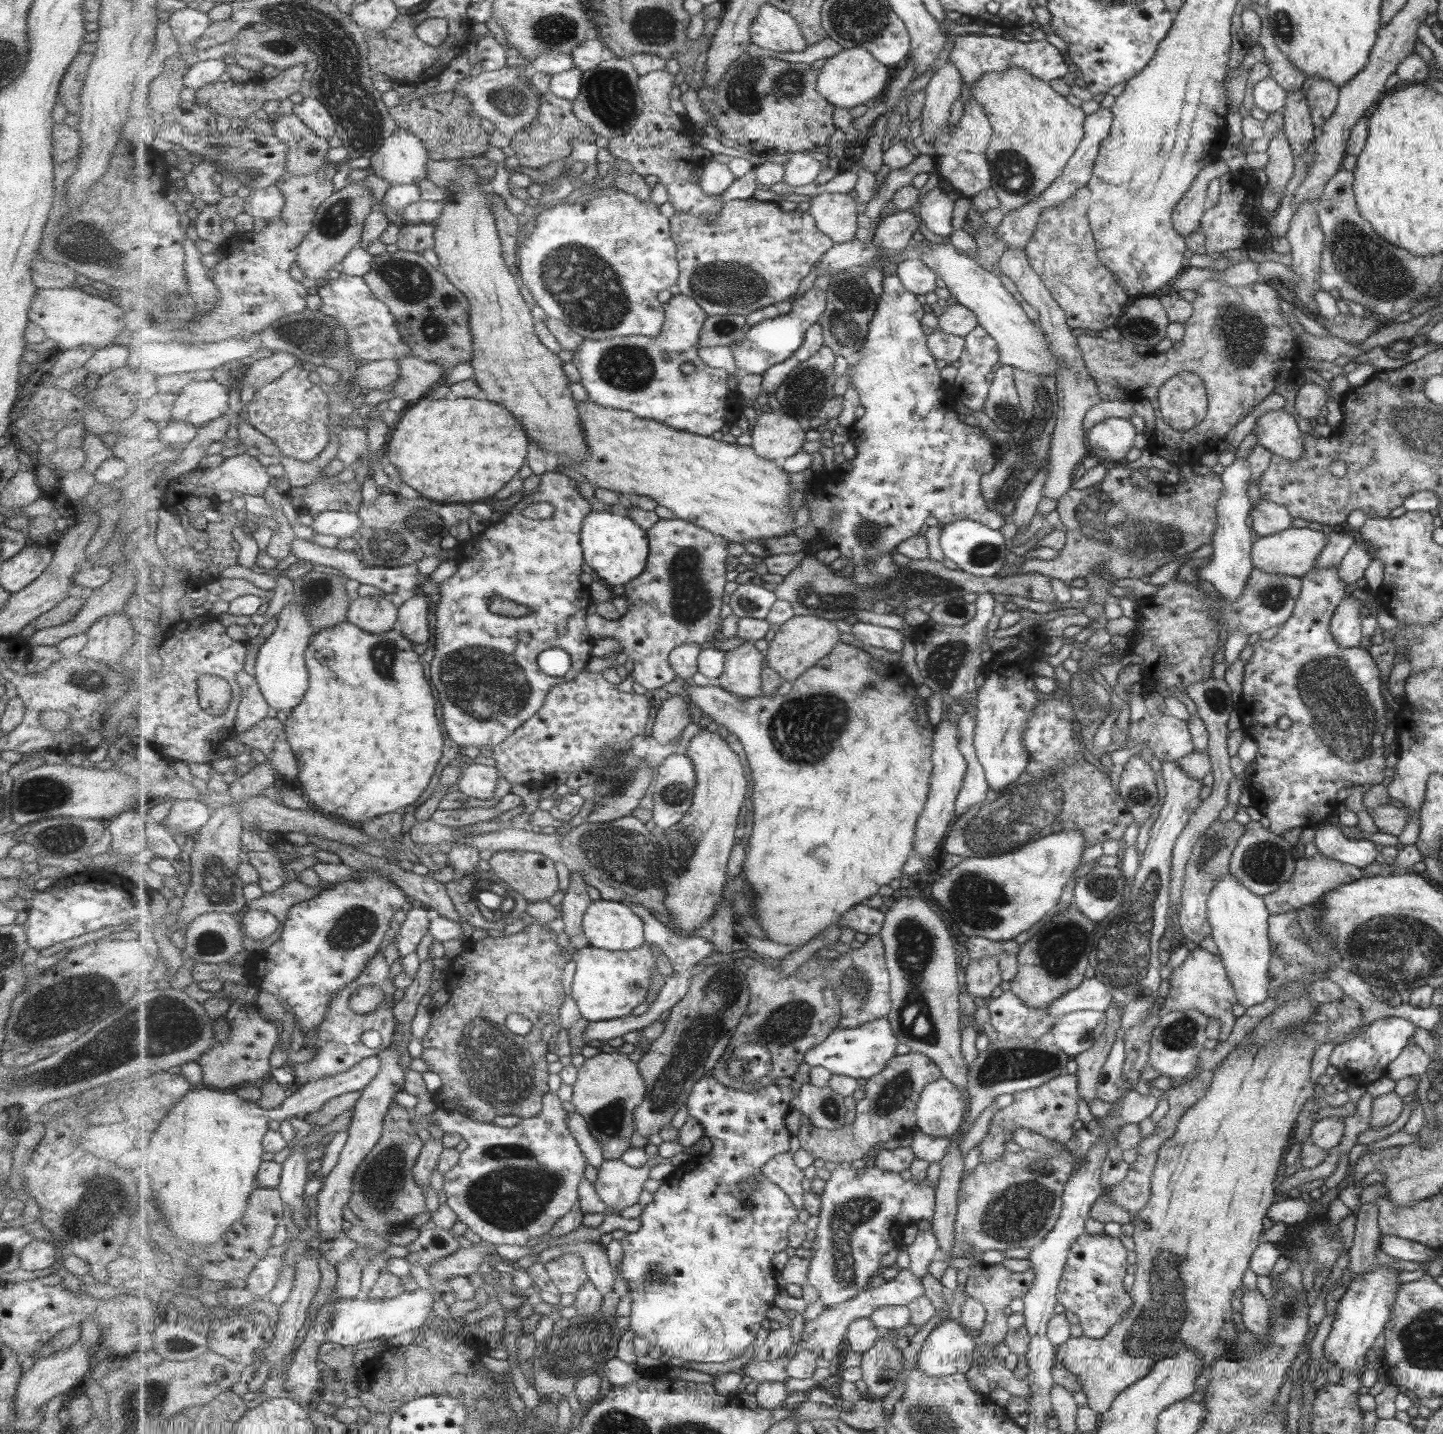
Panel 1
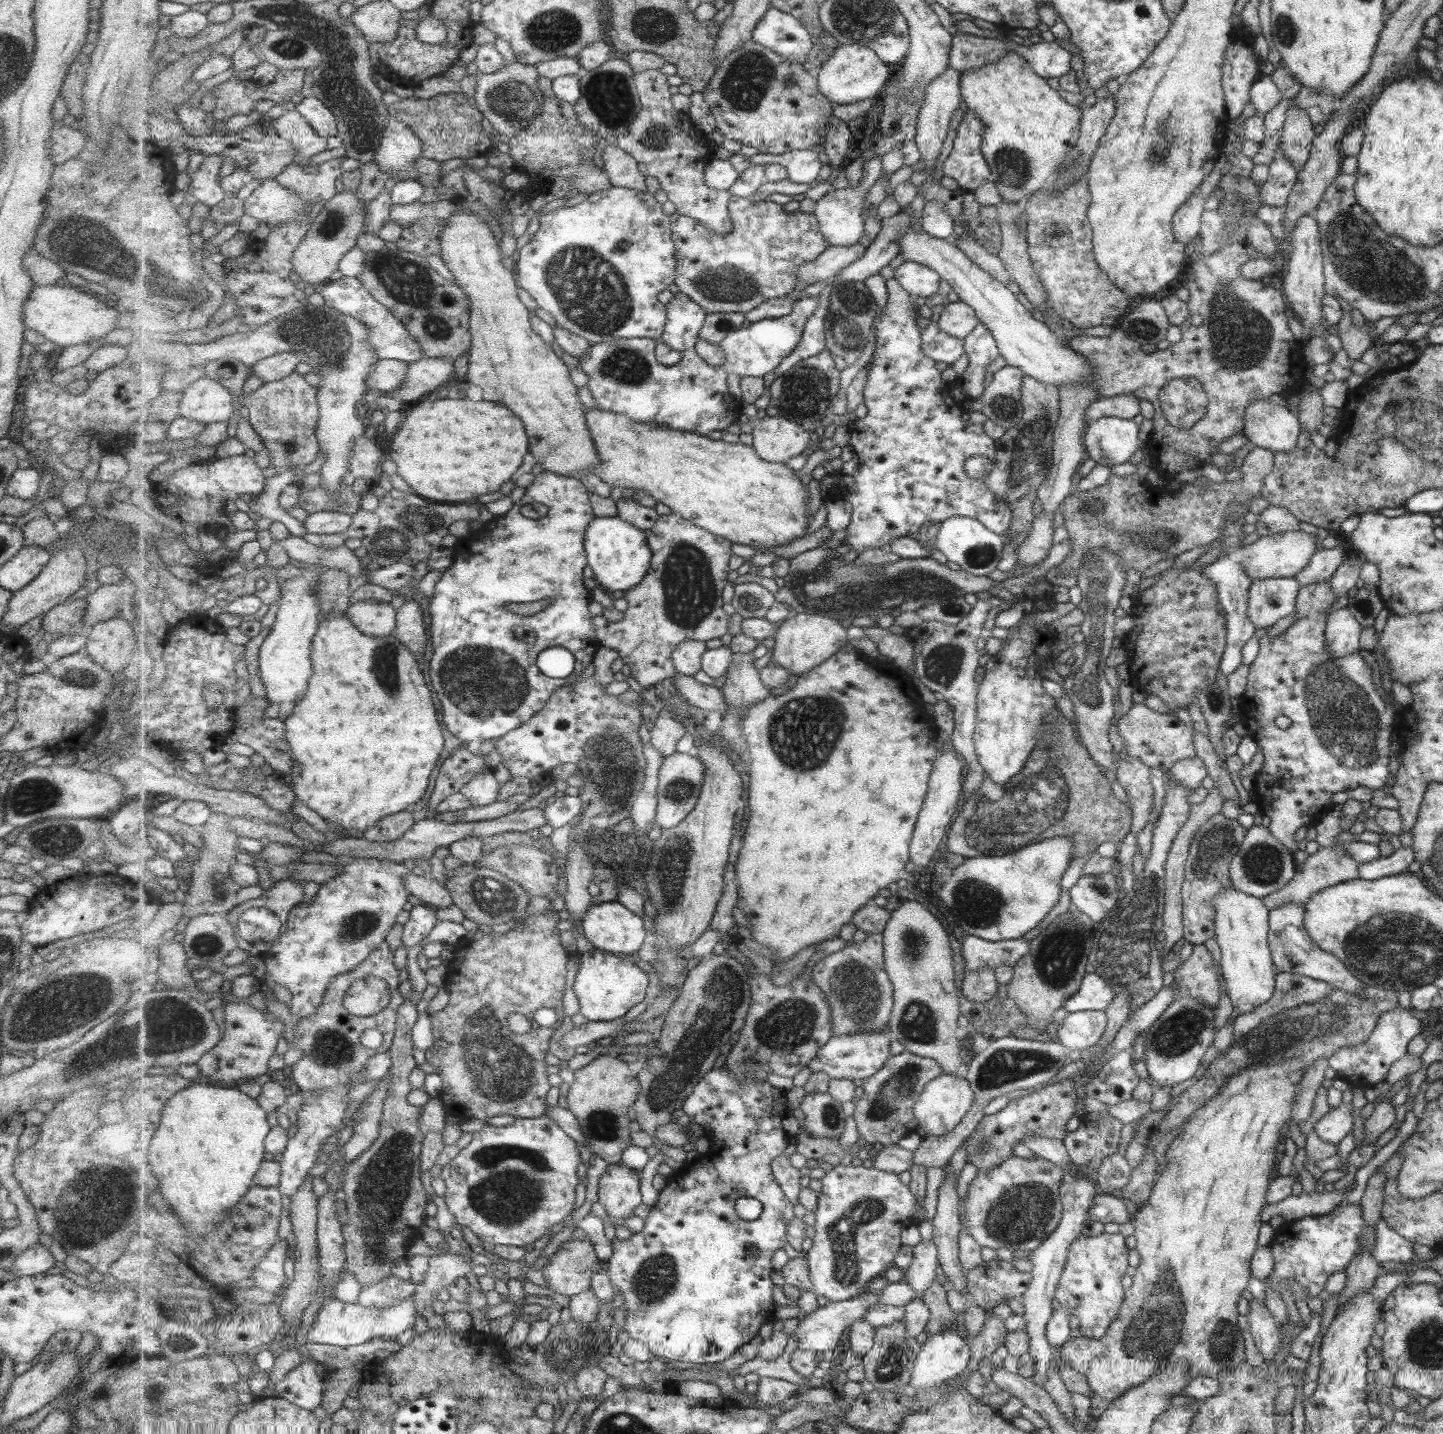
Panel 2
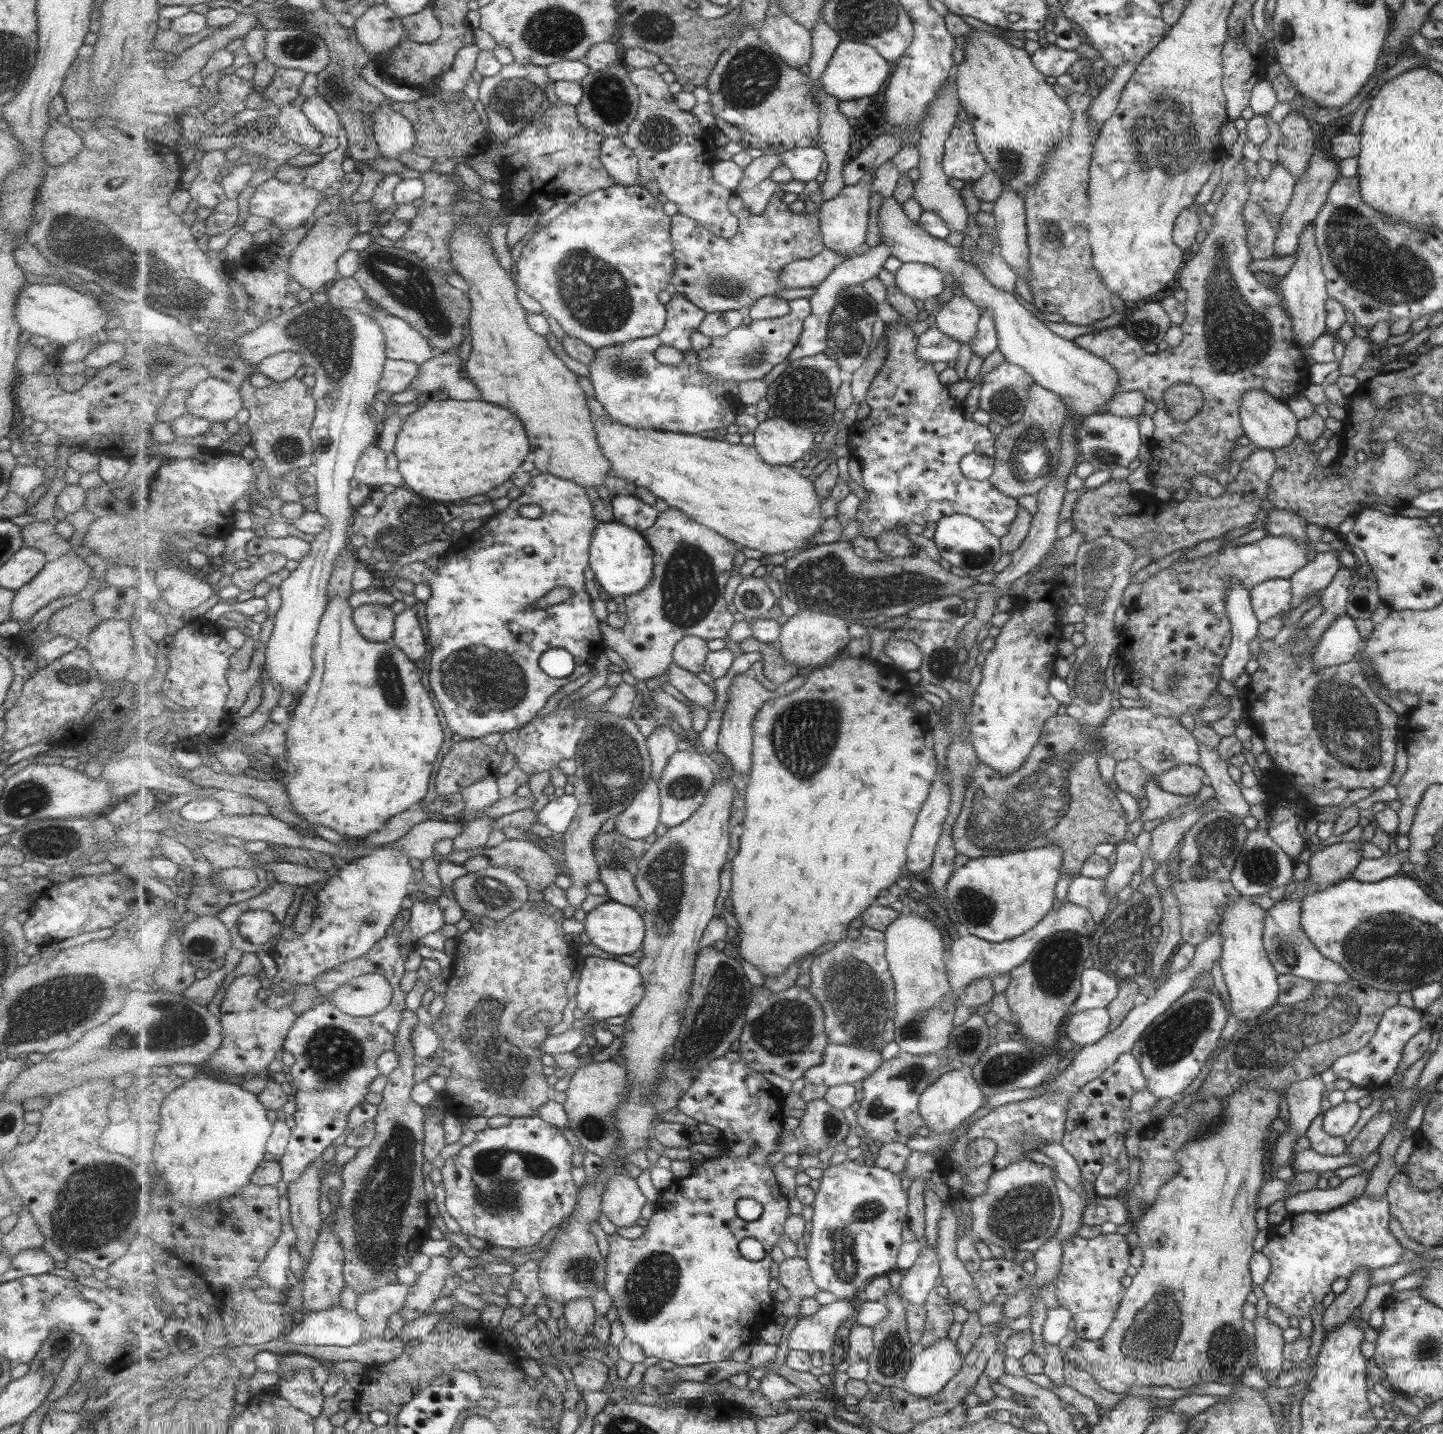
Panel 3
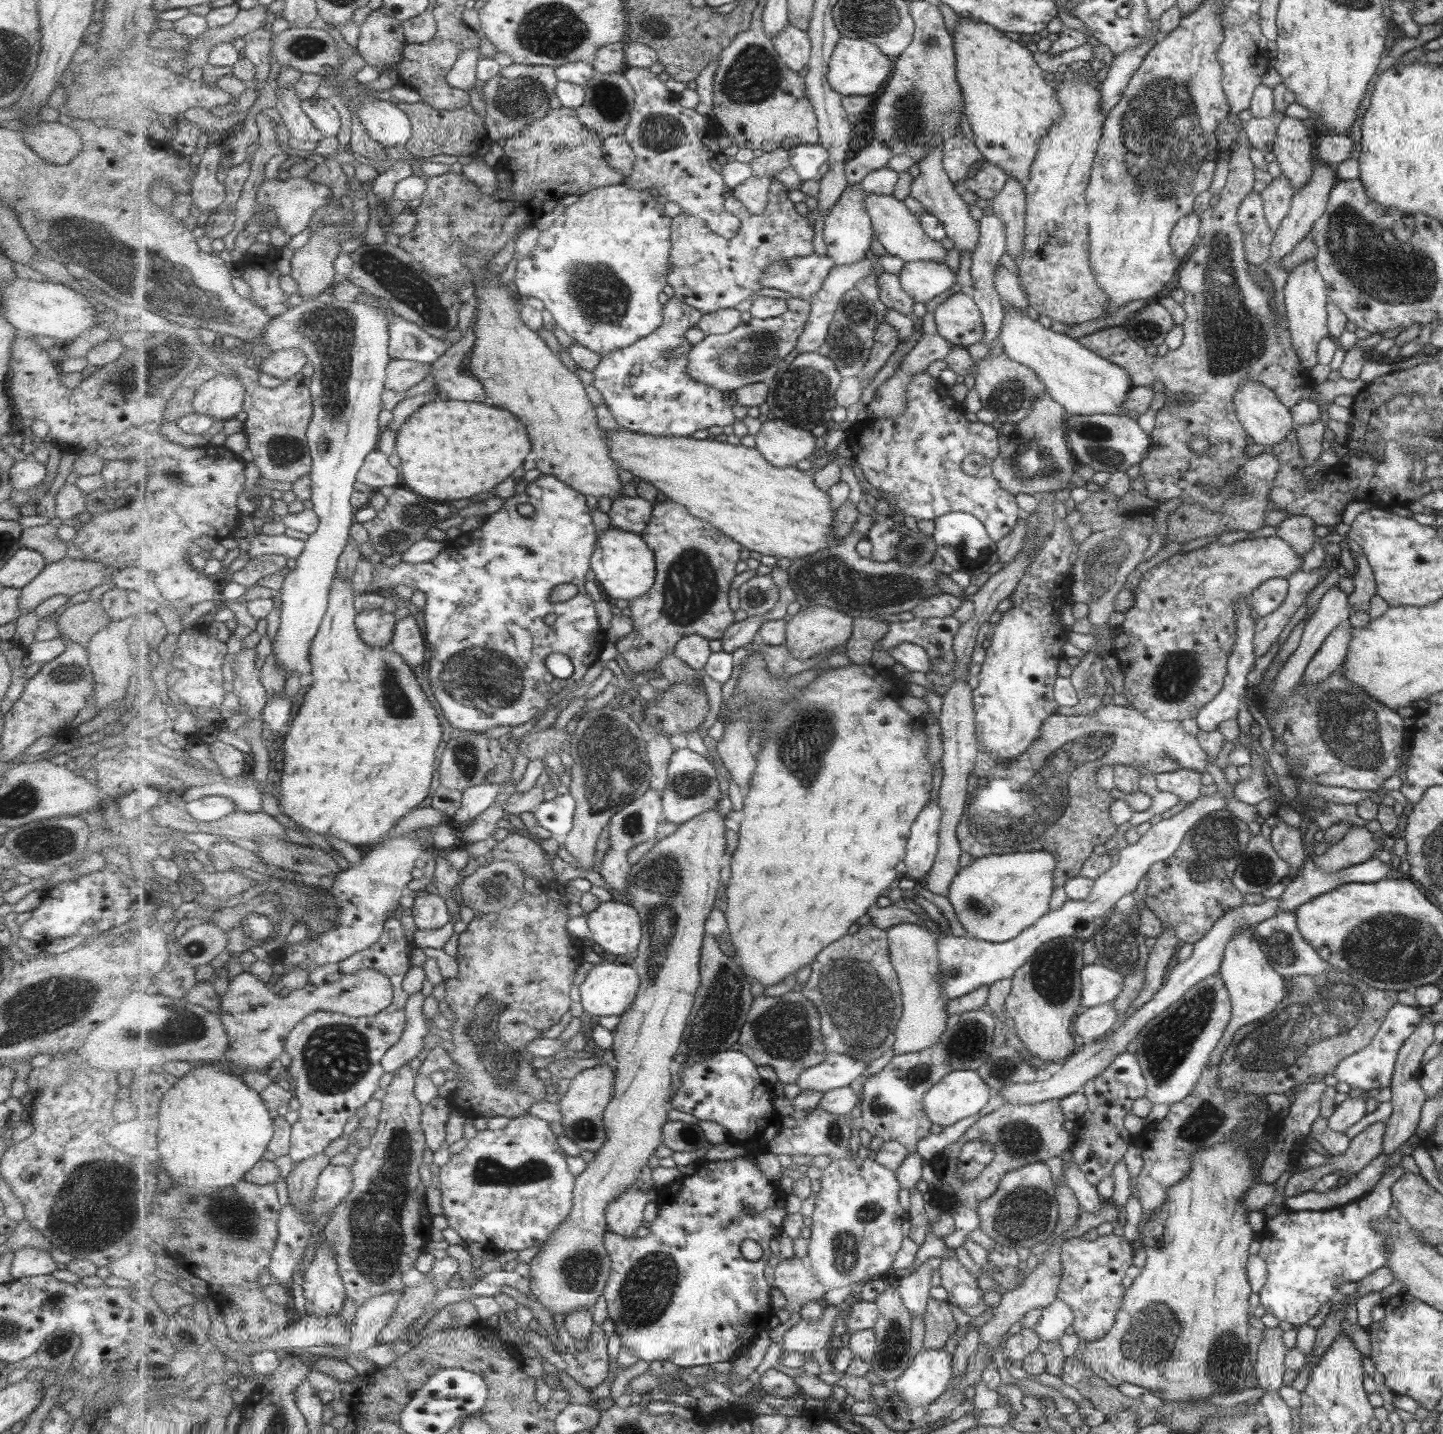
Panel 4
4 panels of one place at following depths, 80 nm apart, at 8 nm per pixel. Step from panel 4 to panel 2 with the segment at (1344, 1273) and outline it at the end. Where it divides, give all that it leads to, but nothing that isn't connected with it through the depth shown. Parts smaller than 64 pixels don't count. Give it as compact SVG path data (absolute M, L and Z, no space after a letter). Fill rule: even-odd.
M1345 1201L1329 1214L1302 1216L1295 1221L1284 1222L1273 1230L1269 1243L1275 1264L1266 1279L1267 1283L1279 1292L1279 1287L1282 1286L1289 1289L1283 1279L1293 1279L1301 1285L1305 1296L1317 1296L1317 1292L1323 1290L1323 1282L1329 1274L1342 1272L1347 1268L1348 1262L1360 1248L1361 1233L1365 1233L1363 1207L1359 1204L1349 1205ZM1383 1218L1375 1223L1375 1244L1372 1257L1379 1262L1408 1262L1415 1259L1413 1243L1404 1239L1392 1228L1389 1228Z

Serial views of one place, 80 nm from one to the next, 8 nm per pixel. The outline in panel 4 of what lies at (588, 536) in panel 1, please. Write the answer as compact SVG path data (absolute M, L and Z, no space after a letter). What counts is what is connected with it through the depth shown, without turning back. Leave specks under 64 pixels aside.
M609 528L600 534L596 551L592 556L592 571L595 581L603 587L609 599L637 600L649 594L655 584L656 554L648 543L640 536L619 528Z

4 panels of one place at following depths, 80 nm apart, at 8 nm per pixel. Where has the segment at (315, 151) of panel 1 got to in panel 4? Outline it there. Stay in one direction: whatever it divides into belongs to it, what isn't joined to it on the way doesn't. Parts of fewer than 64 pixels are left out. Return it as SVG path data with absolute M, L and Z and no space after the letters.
M276 88L277 105L276 109L283 116L289 132L297 140L309 140L309 142L318 143L326 138L312 122L309 115L303 110L302 100L295 94L293 88Z

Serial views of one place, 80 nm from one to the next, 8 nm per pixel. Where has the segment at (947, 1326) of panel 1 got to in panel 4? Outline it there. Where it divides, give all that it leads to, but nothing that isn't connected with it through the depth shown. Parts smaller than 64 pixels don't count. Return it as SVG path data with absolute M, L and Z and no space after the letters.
M943 1347L929 1349L914 1354L912 1365L891 1387L909 1406L927 1406L941 1396L952 1377L952 1355Z

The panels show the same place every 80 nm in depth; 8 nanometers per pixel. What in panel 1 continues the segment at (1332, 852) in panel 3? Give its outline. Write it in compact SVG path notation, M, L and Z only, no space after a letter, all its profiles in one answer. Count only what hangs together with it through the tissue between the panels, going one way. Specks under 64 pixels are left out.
M1315 853L1308 858L1298 855L1294 863L1294 871L1287 879L1287 882L1283 882L1277 890L1269 894L1264 894L1262 898L1264 899L1264 905L1267 907L1269 915L1281 914L1294 908L1300 909L1308 904L1313 904L1323 894L1328 893L1341 884L1355 882L1363 875L1364 872L1362 869L1345 864L1339 860L1325 858L1319 853Z

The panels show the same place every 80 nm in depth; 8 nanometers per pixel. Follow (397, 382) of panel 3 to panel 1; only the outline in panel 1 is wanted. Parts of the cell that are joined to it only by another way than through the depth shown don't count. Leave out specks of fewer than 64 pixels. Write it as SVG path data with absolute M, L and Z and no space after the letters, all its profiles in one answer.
M391 358L361 365L354 374L354 381L369 390L385 390L386 386L394 384L399 375L397 361Z

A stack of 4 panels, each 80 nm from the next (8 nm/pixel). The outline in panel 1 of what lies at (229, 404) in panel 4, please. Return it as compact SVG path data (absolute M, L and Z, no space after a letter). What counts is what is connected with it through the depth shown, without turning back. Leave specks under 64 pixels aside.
M215 379L207 382L191 382L182 387L174 402L170 420L190 422L202 427L221 415L230 415L227 387Z

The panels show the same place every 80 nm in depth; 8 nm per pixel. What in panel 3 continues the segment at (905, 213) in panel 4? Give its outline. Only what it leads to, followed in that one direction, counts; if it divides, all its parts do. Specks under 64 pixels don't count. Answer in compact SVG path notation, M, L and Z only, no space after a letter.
M894 196L886 198L883 203L880 225L882 240L891 247L893 256L899 261L931 265L939 269L941 274L950 274L964 297L979 311L986 310L990 314L996 334L996 347L1004 360L1020 366L1031 376L1033 383L1055 391L1065 406L1069 406L1069 410L1078 417L1095 413L1097 407L1104 405L1115 393L1117 374L1109 363L1087 350L1081 350L1081 347L1071 340L1063 339L1049 331L1043 322L1021 306L1018 297L994 287L973 263L963 262L959 247L947 244L944 239L935 238L919 221L915 222L906 216L901 203Z

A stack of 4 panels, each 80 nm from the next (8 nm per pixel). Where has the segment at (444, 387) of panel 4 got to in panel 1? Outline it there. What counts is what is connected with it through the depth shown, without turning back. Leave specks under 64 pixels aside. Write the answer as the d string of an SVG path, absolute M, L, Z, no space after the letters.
M421 357L397 359L400 368L399 378L394 382L394 393L405 401L427 396L430 389L445 378L444 368L435 362L427 362Z

